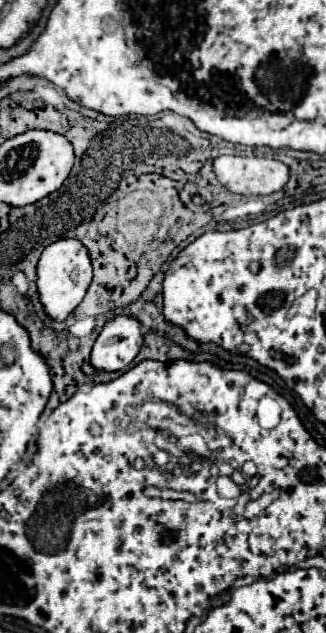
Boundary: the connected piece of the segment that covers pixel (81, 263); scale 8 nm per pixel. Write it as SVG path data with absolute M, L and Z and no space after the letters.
M61 238L43 250L37 264L37 288L41 304L45 306L45 312L53 320L59 322L65 320L81 304L91 280L93 280L93 266L89 260L89 250L79 240Z

